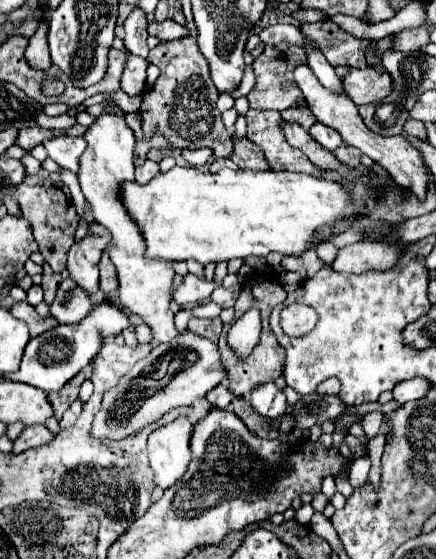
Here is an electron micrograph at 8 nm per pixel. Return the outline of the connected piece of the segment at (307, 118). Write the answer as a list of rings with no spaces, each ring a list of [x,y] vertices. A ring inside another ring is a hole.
[[[299,103],[299,105],[293,105],[291,109],[281,111],[281,117],[285,121],[297,121],[297,123],[301,123],[305,129],[309,129],[315,123],[315,115],[309,111],[309,107],[305,103]]]

